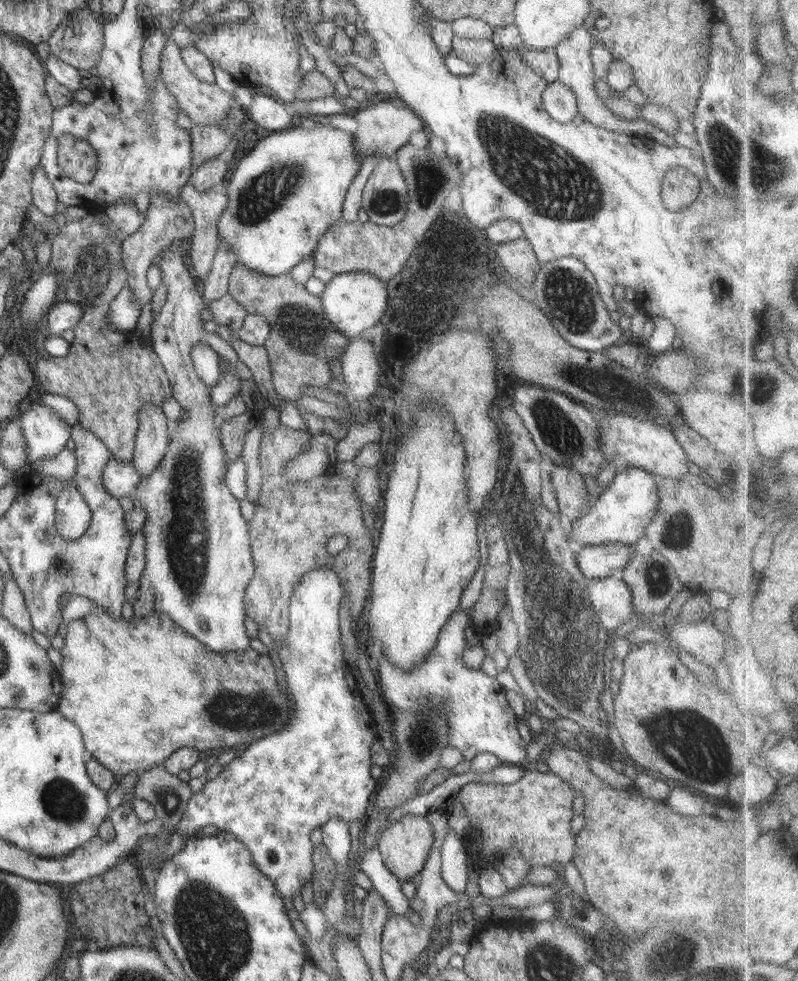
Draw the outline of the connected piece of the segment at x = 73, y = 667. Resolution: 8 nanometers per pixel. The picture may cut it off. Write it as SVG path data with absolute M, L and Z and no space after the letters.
M96 604L93 605L92 611L88 615L71 620L66 625L66 630L66 638L63 639L64 646L60 650L62 655L62 671L59 672L61 688L55 710L80 728L86 750L91 754L91 758L98 760L102 766L106 766L117 777L122 777L132 771L144 772L153 766L161 765L176 749L182 747L190 747L204 752L210 748L230 749L236 745L244 744L244 742L251 743L266 737L266 735L271 735L274 730L280 731L288 721L288 712L290 712L288 694L280 692L282 689L278 688L276 667L272 657L260 654L252 648L244 650L244 652L218 654L188 634L166 613L152 613L146 617L140 617L140 619L114 619L110 617L106 609Z

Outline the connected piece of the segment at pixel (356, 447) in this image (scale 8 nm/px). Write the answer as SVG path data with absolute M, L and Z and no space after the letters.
M372 416L368 424L352 425L346 437L335 445L338 465L341 466L346 461L353 461L364 446L380 441L382 431L381 420L378 419L378 416L376 418Z

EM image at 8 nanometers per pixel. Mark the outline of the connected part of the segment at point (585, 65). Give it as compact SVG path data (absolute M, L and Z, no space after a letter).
M583 26L574 29L572 33L568 34L568 37L558 43L556 54L559 60L559 82L562 82L574 92L577 98L579 114L584 116L594 126L627 135L636 134L636 128L638 128L638 134L640 134L640 126L636 126L633 120L630 122L621 120L614 112L610 112L604 100L599 98L596 93L594 87L595 75L593 74L593 62L591 59L591 48L595 43L592 34Z

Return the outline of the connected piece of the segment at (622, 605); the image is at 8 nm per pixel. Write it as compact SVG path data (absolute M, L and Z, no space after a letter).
M612 577L592 579L587 591L591 606L600 616L606 630L616 630L636 614L631 590L622 580Z

